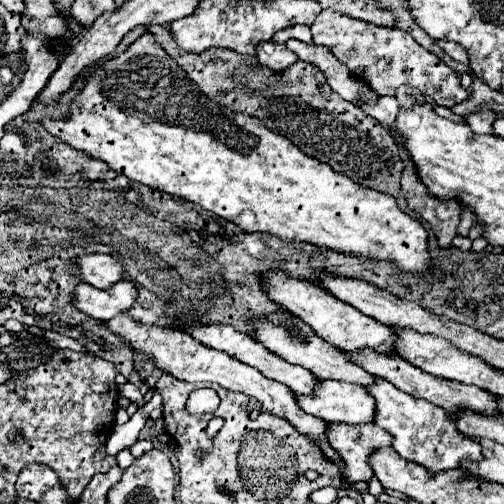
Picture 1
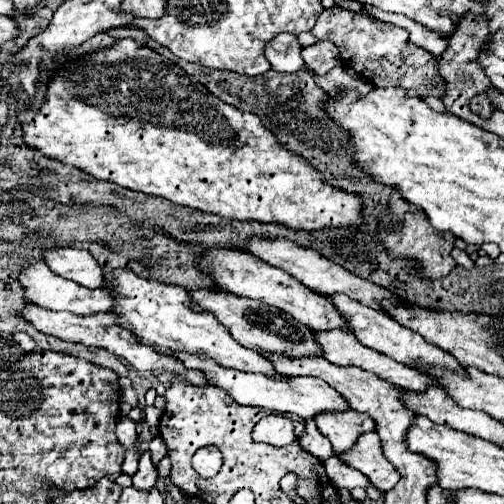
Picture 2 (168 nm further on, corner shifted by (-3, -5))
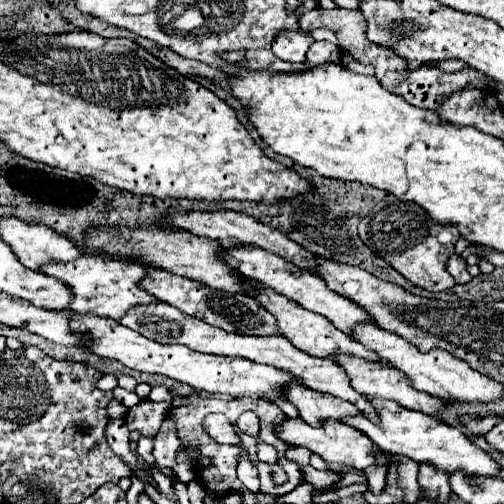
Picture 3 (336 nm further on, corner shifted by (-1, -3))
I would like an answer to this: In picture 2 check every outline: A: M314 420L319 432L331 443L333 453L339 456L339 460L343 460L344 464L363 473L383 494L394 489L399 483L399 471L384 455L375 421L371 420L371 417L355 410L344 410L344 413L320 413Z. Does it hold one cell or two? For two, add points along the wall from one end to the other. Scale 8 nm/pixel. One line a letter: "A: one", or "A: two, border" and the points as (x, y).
A: two, border (375, 432), (362, 433), (353, 445), (338, 455)

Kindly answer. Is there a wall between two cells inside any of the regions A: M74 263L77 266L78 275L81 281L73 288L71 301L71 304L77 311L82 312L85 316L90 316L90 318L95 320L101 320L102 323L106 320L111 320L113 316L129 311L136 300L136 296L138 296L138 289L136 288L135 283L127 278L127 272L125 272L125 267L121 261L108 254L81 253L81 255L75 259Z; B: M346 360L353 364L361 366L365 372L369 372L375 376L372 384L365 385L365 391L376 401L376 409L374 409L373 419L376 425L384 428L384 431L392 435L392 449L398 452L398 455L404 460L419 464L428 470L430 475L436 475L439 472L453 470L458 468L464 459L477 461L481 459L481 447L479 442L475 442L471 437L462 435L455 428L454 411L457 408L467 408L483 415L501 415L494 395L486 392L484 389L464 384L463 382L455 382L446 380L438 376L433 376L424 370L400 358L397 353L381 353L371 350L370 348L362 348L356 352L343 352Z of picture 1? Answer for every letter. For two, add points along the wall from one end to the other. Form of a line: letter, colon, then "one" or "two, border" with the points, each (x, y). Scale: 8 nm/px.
A: two, border (126, 278), (120, 279), (104, 288), (94, 287), (89, 283), (81, 282)
B: two, border (375, 377), (379, 376), (387, 379), (402, 391), (435, 403), (451, 414)

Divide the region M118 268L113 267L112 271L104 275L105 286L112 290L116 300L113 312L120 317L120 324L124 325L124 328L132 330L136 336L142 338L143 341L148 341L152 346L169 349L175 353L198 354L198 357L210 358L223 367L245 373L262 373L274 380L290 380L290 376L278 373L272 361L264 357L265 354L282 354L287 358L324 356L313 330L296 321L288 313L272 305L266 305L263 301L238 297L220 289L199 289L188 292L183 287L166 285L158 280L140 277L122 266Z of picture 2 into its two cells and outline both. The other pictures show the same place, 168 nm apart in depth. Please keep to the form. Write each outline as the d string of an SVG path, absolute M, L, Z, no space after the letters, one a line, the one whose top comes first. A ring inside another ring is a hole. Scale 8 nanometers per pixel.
M122 266L118 268L113 267L112 271L104 275L105 286L112 290L116 300L113 312L120 317L120 324L124 328L132 330L143 341L175 353L198 354L198 357L210 358L226 368L245 373L262 373L274 380L290 380L290 376L275 370L272 361L239 345L212 313L194 309L191 296L183 287L140 277Z
M199 289L188 292L191 296L194 309L200 312L212 313L223 325L224 329L246 349L252 349L265 356L265 354L282 354L287 358L323 357L323 350L315 339L313 330L289 315L266 305L263 301L238 297L223 290Z

